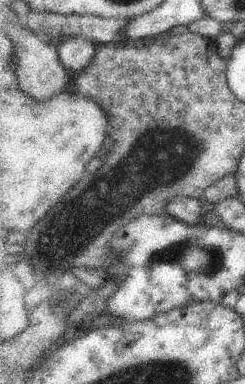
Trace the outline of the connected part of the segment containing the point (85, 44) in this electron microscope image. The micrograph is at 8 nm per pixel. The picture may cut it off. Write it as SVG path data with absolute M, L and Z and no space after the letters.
M74 36L62 43L60 55L62 63L73 72L75 78L90 67L98 54L94 42L82 36Z

